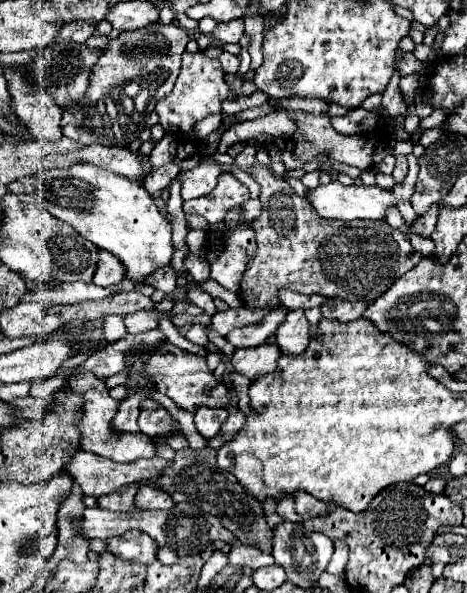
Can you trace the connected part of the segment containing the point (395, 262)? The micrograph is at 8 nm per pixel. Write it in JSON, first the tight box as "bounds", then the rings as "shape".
{"bounds":[244,166,422,310],"shape":[[[252,166],[248,172],[262,186],[260,190],[262,214],[252,224],[252,228],[256,230],[258,250],[248,264],[248,270],[244,272],[244,306],[248,308],[260,306],[260,310],[264,310],[266,306],[278,306],[280,304],[278,292],[284,288],[300,294],[336,296],[348,302],[356,300],[374,302],[380,294],[384,294],[392,286],[396,278],[400,278],[404,272],[408,272],[420,262],[422,256],[410,246],[408,236],[388,226],[388,222],[384,220],[338,222],[338,220],[318,218],[310,202],[306,202],[306,198],[300,198],[284,178],[276,178],[266,166]]]}

